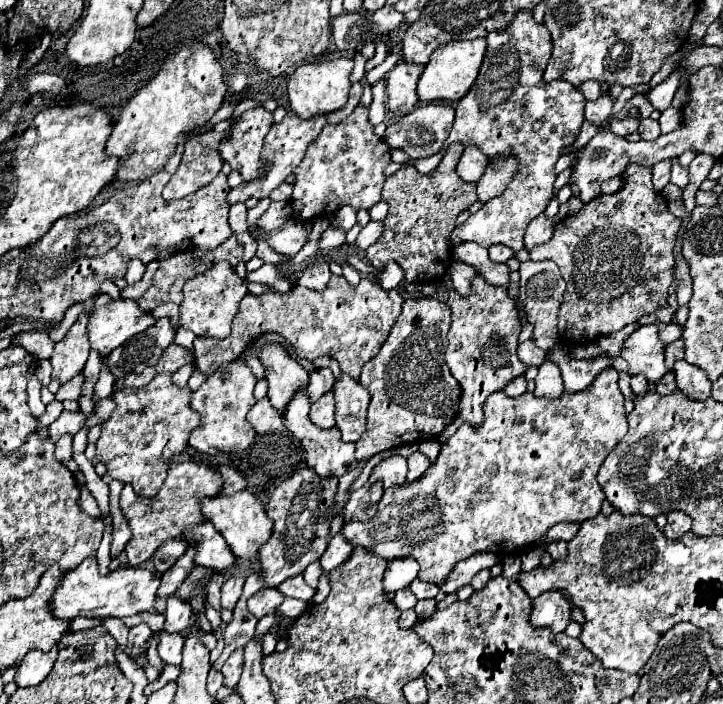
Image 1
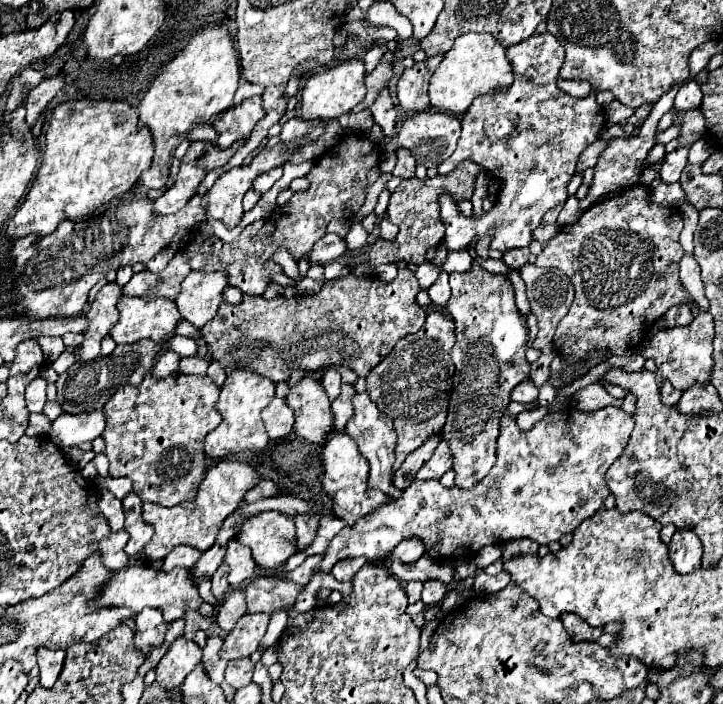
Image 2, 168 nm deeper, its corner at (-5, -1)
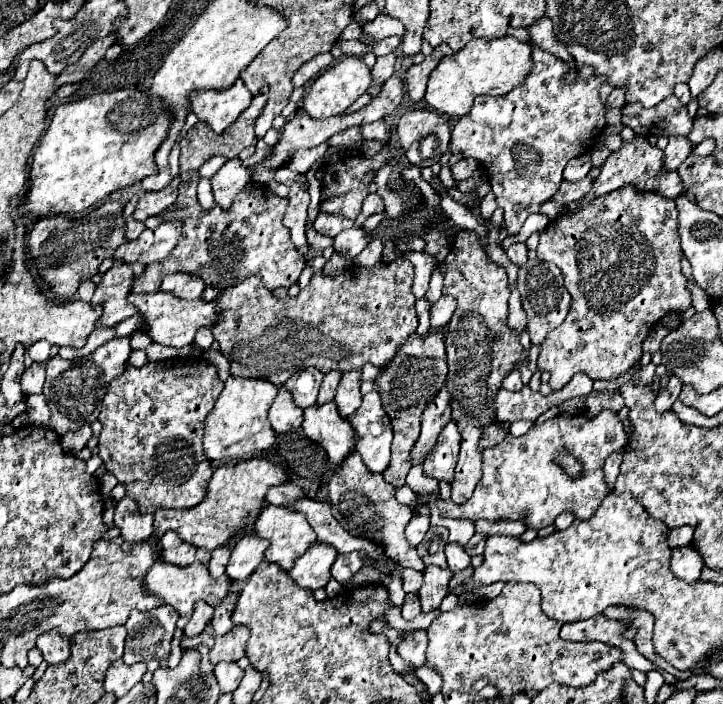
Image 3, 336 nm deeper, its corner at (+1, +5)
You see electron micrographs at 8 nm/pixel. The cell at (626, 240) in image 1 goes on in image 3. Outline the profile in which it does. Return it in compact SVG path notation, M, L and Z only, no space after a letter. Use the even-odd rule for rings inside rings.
M623 186L607 196L597 196L593 200L583 202L575 212L563 212L559 218L555 218L543 232L541 232L541 240L539 240L539 248L537 248L537 256L545 262L553 262L559 266L559 270L563 272L565 278L565 288L569 288L571 294L571 310L567 314L567 320L555 328L555 332L551 332L551 336L547 336L547 340L541 344L541 354L539 354L539 370L549 370L551 372L551 388L559 390L563 388L575 374L587 374L591 380L615 380L619 376L623 376L643 354L641 344L647 338L647 334L659 324L659 320L667 314L667 312L685 312L691 306L691 298L687 292L687 278L681 274L681 246L679 246L679 236L677 236L677 208L675 202L671 198L665 198L659 192L639 192L633 186Z

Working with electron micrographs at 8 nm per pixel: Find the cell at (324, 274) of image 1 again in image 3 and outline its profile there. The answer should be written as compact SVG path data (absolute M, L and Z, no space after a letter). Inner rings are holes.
M293 184L289 196L287 196L287 212L285 212L285 226L291 230L293 244L307 254L307 238L305 238L305 220L307 220L307 208L309 208L309 192L301 188L299 184Z

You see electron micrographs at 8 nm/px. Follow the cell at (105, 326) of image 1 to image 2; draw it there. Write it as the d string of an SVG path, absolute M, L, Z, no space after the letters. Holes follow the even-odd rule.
M123 296L117 304L119 320L109 332L109 336L117 344L133 344L143 338L153 338L159 342L161 338L173 338L173 330L181 318L175 302L169 298L141 300Z

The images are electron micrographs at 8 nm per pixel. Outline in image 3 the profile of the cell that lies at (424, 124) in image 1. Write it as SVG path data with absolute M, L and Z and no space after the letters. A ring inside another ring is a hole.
M411 110L403 114L397 134L407 160L419 168L437 164L451 138L447 120L441 114L429 110Z

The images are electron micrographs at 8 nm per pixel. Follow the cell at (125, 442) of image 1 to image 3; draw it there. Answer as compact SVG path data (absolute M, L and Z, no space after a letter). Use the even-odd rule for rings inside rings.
M203 356L199 358L171 358L159 362L147 362L141 368L129 366L119 378L115 378L105 392L103 410L99 422L103 430L99 434L99 456L111 472L127 488L127 496L139 504L139 512L155 512L157 508L193 508L207 492L213 466L203 452L205 418L223 390L217 368Z

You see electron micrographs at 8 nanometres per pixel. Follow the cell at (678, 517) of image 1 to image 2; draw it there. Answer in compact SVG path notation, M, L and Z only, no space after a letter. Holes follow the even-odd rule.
M681 528L673 534L669 544L669 556L677 572L693 572L701 568L701 540L691 528Z

